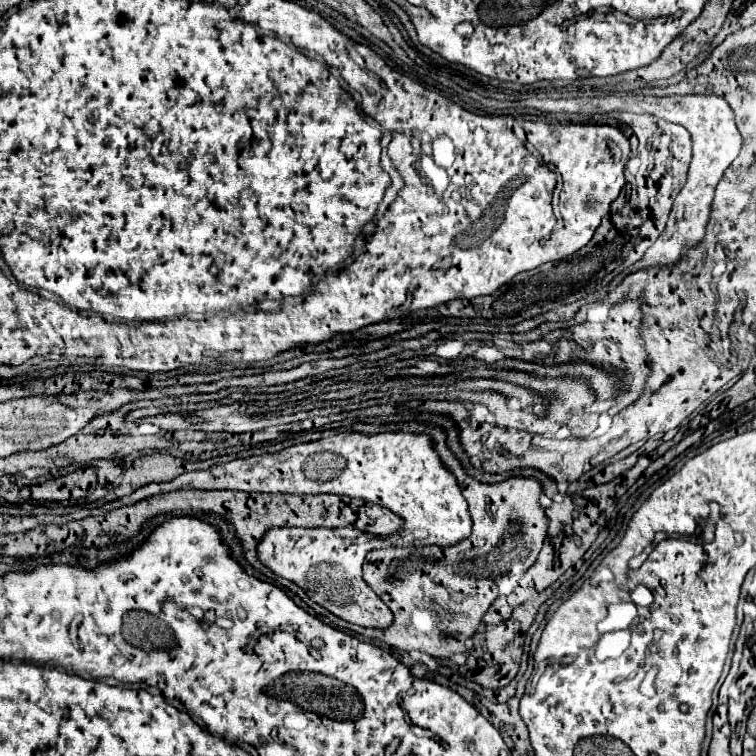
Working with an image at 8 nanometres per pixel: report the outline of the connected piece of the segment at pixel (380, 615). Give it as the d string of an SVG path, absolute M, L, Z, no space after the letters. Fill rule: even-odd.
M285 527L285 529L273 529L265 539L261 539L259 549L259 559L279 577L285 577L299 587L307 591L307 595L319 603L321 607L329 609L333 615L357 623L361 627L375 627L375 629L385 629L393 623L393 611L379 599L379 595L363 581L361 577L361 565L365 555L375 549L375 547L387 547L381 537L369 537L363 531L357 529L303 529L303 527Z

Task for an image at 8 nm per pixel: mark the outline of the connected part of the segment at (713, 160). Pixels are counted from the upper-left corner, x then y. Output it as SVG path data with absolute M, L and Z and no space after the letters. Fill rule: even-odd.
M671 95L671 97L635 97L635 113L651 113L657 117L663 117L671 123L679 123L683 125L693 139L693 161L689 167L689 177L685 187L681 189L681 193L675 197L673 209L669 213L669 221L667 227L663 229L663 233L659 235L659 239L645 251L643 259L637 261L633 267L629 267L625 273L621 273L607 286L597 290L593 295L587 295L579 301L563 307L557 307L553 311L547 311L539 317L533 319L533 325L539 327L543 321L567 321L571 319L578 310L589 303L603 299L613 290L619 279L623 279L627 273L639 271L643 267L649 265L669 265L679 261L679 257L685 253L687 247L697 245L699 241L703 241L705 237L705 227L709 221L709 213L711 213L711 201L713 201L713 191L715 185L719 183L719 179L723 177L725 169L733 163L733 159L739 155L741 149L741 135L737 131L735 125L735 115L733 109L729 107L729 103L717 95Z

